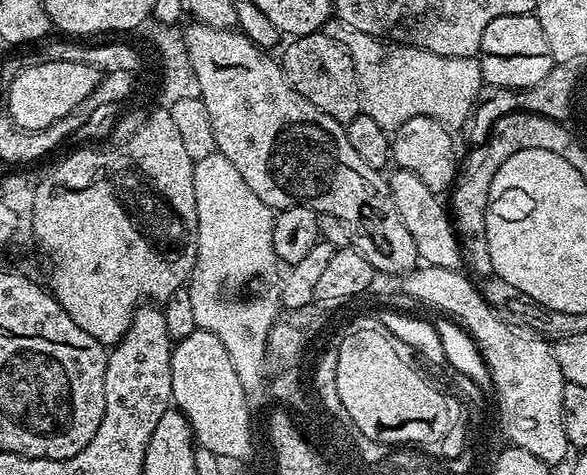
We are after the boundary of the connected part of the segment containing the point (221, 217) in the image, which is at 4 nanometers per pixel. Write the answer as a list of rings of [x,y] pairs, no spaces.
[[[214,151],[206,158],[195,161],[192,166],[192,178],[196,199],[198,255],[187,288],[191,305],[194,306],[194,322],[197,328],[205,328],[218,338],[218,342],[222,342],[222,346],[226,346],[226,354],[230,354],[230,362],[234,365],[234,371],[238,373],[238,382],[242,382],[245,390],[253,390],[252,388],[258,387],[260,383],[263,385],[266,380],[266,340],[272,321],[278,313],[278,296],[275,291],[264,292],[245,304],[239,304],[238,301],[223,296],[223,284],[232,284],[235,280],[252,280],[255,276],[264,276],[271,270],[273,261],[276,260],[272,245],[274,212],[266,202],[262,202],[262,198],[258,198],[258,194],[254,194],[254,190],[250,190],[250,186],[246,186],[242,174],[234,170],[232,163],[221,152]]]

